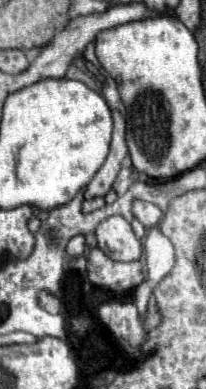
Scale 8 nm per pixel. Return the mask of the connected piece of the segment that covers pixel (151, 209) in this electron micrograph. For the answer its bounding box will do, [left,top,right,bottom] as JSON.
[132,199,162,229]

